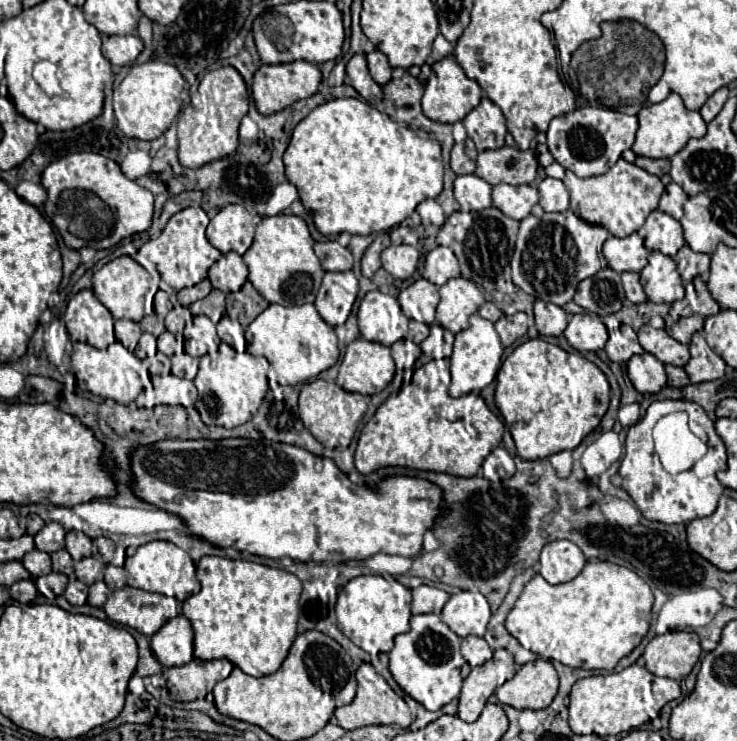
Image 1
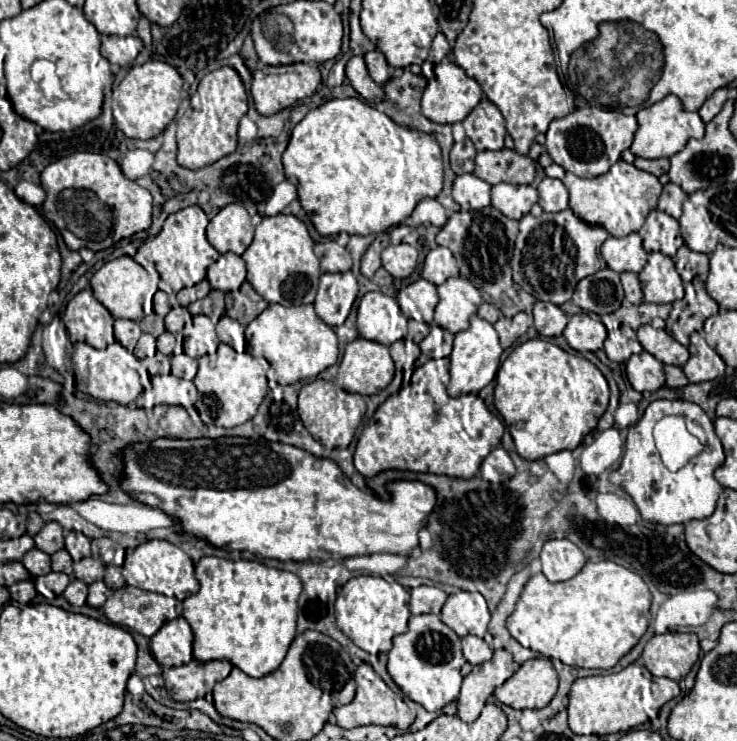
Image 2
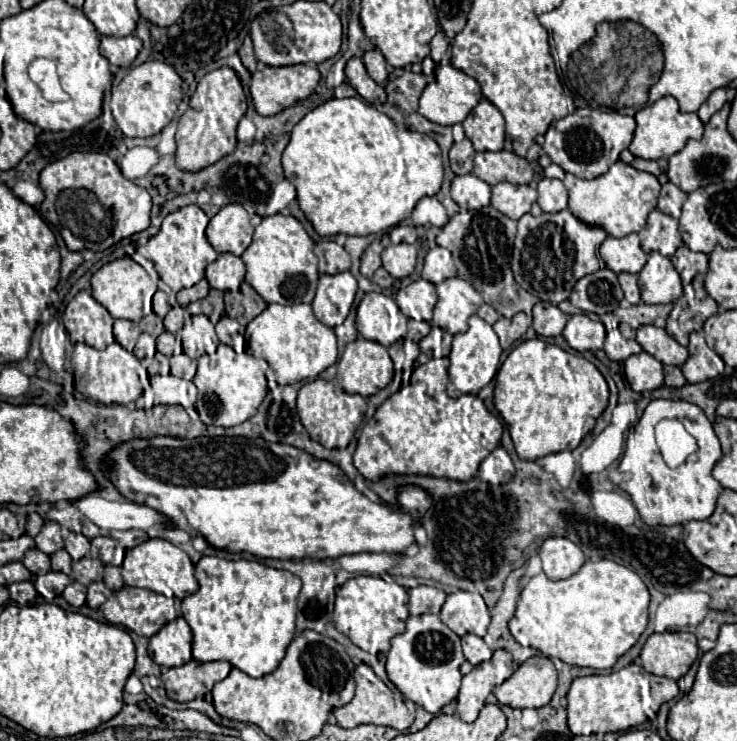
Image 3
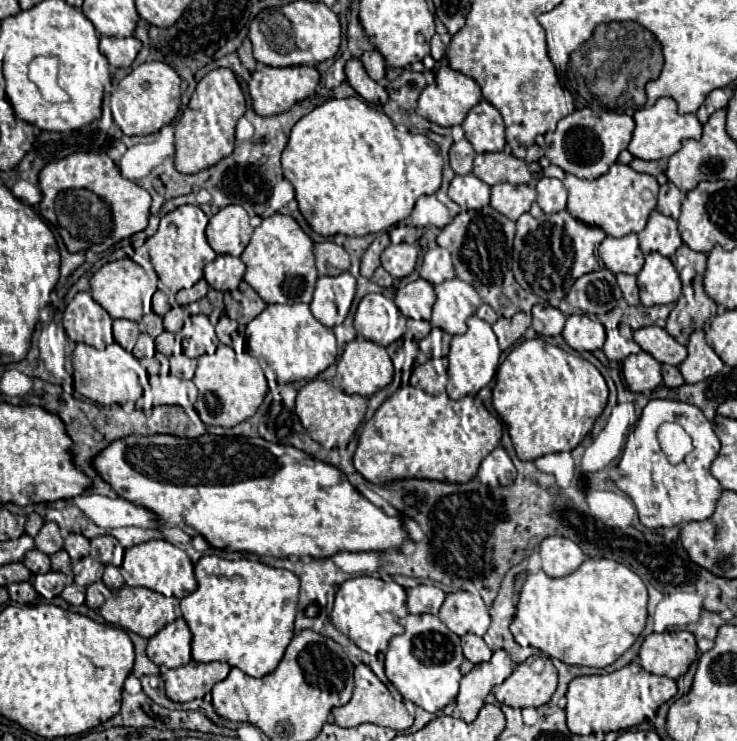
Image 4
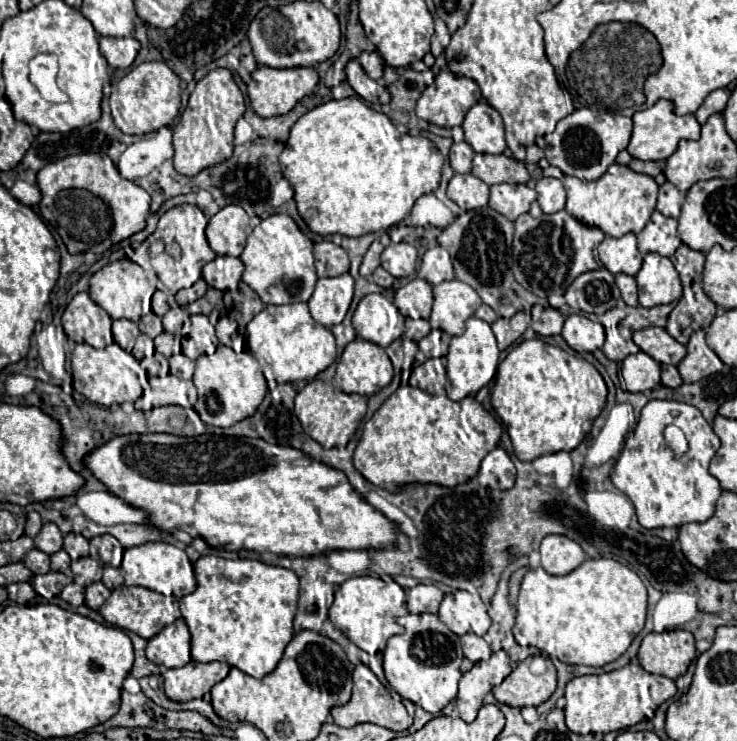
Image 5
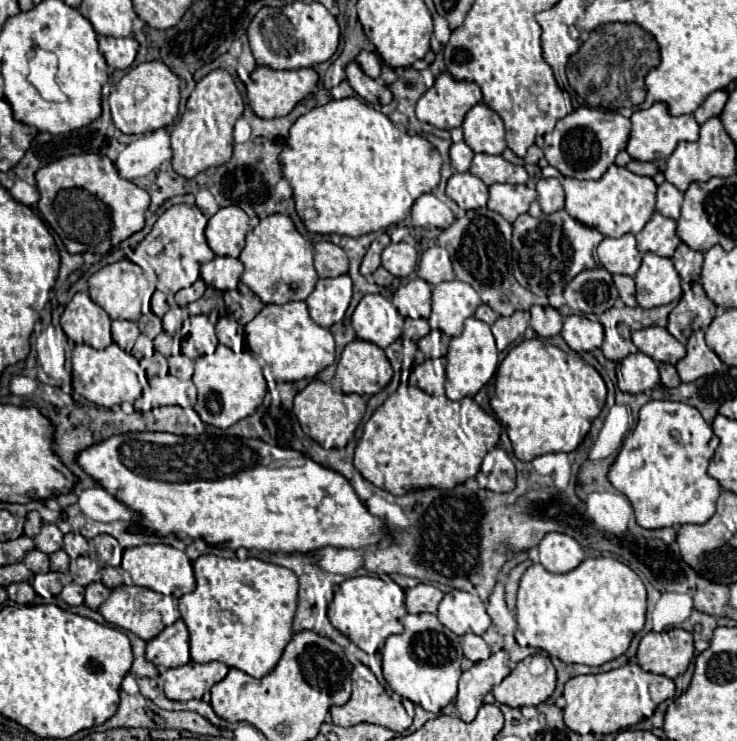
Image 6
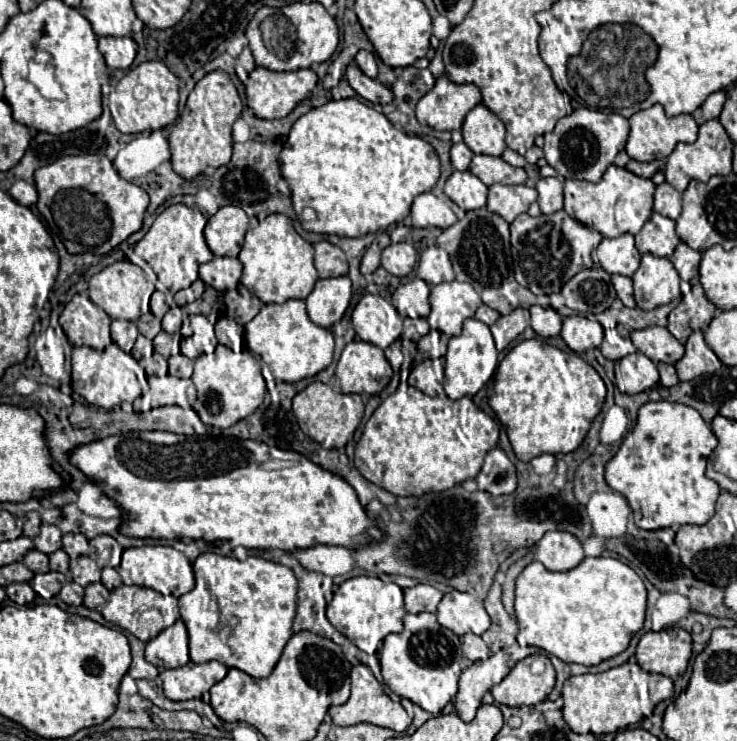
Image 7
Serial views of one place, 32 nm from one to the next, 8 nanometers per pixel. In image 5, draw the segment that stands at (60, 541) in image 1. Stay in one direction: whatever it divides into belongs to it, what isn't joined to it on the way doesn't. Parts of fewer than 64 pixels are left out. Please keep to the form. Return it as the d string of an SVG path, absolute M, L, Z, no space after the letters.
M46 522L42 526L42 530L38 532L38 536L34 538L34 544L38 550L46 552L46 554L54 554L58 550L62 550L62 532L56 524Z

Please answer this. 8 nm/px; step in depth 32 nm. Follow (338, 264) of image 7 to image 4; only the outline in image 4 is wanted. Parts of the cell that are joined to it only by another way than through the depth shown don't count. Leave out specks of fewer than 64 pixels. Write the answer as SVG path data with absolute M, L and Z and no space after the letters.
M324 240L316 244L314 256L316 256L316 266L320 276L336 276L350 268L348 252L342 246L334 244L332 240Z

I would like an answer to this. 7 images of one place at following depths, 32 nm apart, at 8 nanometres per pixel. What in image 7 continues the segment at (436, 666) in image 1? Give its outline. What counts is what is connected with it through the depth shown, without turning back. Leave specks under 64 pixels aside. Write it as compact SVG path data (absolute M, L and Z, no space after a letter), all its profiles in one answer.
M430 612L406 614L404 630L400 634L386 636L380 650L382 676L388 688L400 698L408 698L434 716L438 716L442 708L456 696L458 678L462 672L460 660L460 638L452 630L438 624L436 616Z

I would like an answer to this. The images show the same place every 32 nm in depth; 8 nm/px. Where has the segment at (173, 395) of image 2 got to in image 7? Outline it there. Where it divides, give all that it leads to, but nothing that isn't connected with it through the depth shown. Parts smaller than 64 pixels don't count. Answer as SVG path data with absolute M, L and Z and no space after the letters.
M154 376L150 378L152 406L176 404L180 408L192 408L196 402L197 391L192 380L182 380L176 376Z

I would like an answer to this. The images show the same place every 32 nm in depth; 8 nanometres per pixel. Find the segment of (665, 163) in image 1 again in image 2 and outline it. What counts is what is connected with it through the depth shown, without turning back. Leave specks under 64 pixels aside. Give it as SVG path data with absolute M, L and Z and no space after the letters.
M636 158L634 160L634 166L640 168L640 170L646 170L654 176L662 176L668 172L670 168L670 160L668 158L658 158L658 160L648 160L648 158Z

